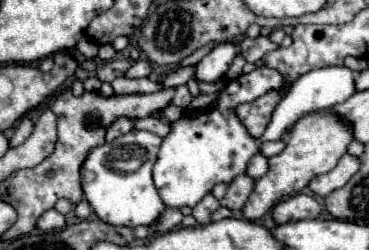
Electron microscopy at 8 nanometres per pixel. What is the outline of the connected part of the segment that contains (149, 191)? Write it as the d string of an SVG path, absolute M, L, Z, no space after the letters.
M129 131L117 137L113 143L103 143L93 147L81 165L81 187L85 199L97 213L97 217L109 225L151 225L159 213L163 213L165 205L153 185L151 169L161 145L161 137L149 131Z

